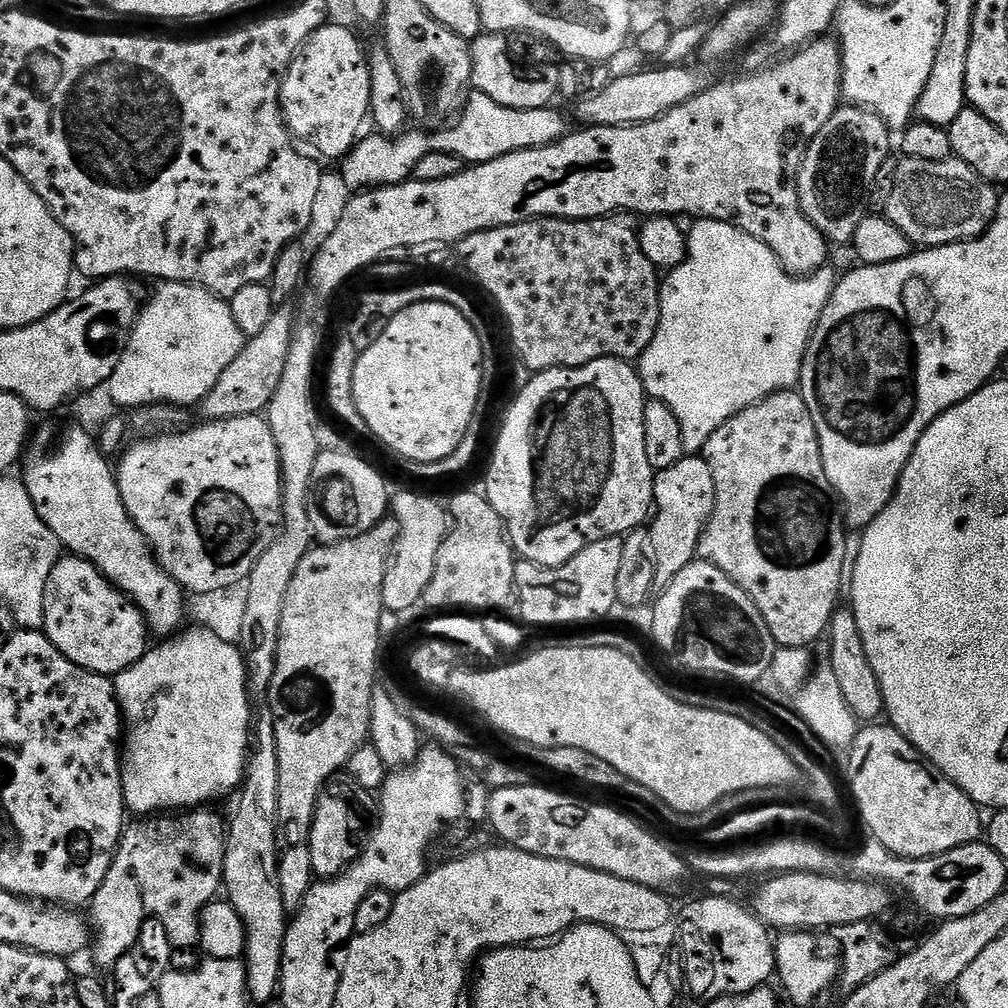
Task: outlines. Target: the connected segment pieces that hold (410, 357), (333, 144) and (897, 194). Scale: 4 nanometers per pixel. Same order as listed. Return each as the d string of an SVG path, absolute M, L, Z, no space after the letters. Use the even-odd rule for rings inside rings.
M422 302L402 310L402 314L398 314L389 322L386 330L382 330L382 338L378 338L378 342L374 342L374 346L370 346L370 350L361 352L358 366L354 366L354 402L358 402L358 410L361 411L362 418L366 418L369 433L373 437L376 435L390 451L404 456L405 461L437 463L440 459L445 459L458 450L458 446L471 424L471 419L474 418L475 406L478 404L479 392L482 390L486 344L485 341L480 341L480 336L476 331L478 331L477 325L471 324L465 316L458 314L458 310L454 310L454 306L442 302Z
M329 22L320 28L312 35L307 42L302 46L302 50L294 58L294 62L288 67L288 72L284 76L283 86L281 88L280 109L284 112L284 120L288 123L288 130L292 133L297 141L309 140L318 151L324 156L329 156L330 159L339 161L341 158L351 152L356 145L358 137L361 135L360 127L363 126L364 120L369 119L370 109L372 107L372 75L370 74L370 66L368 65L368 52L366 48L360 45L360 40L348 28L343 28L340 24Z
M900 160L894 178L894 190L886 205L886 215L913 245L941 248L944 244L958 244L961 240L974 240L988 231L1000 204L997 189L987 184L966 162L943 160L922 162Z

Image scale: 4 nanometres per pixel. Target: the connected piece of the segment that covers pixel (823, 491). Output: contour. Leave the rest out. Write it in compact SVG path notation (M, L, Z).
M799 391L776 392L764 400L758 401L754 406L734 414L714 434L710 434L710 442L706 442L702 459L710 466L710 474L714 474L714 486L716 487L716 505L712 511L712 517L704 526L704 533L700 539L700 545L696 551L697 557L718 566L722 574L729 576L736 585L758 606L762 618L766 618L766 626L770 626L770 634L775 638L781 648L800 647L811 649L816 639L823 637L828 631L828 623L836 613L841 603L839 587L842 579L842 566L846 562L846 538L848 532L844 522L844 513L838 503L838 497L832 490L832 483L826 478L826 470L822 466L822 450L818 430L814 426L814 418L810 414L810 406L801 398Z

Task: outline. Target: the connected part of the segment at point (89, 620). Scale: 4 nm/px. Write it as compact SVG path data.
M71 554L65 555L54 566L54 570L50 570L44 591L42 631L50 638L50 642L54 642L58 651L70 658L70 662L82 666L88 672L109 678L115 678L120 672L137 664L150 647L150 629L143 610L126 593L114 587L90 561Z

